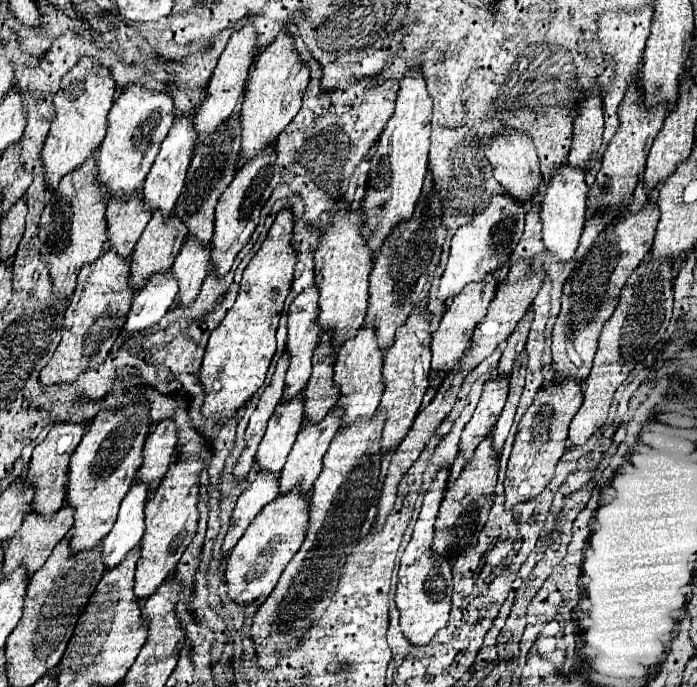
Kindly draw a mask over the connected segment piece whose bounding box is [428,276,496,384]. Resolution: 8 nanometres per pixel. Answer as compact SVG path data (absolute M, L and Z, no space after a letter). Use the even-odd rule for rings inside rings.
M486 276L486 280L482 280L478 284L468 284L454 298L454 302L446 308L446 312L440 320L440 326L432 334L432 342L430 342L430 350L432 350L432 370L430 370L430 376L428 376L430 384L442 382L454 370L454 366L460 362L460 358L470 350L472 330L482 320L482 316L486 314L486 308L488 308L490 300L494 298L494 292L496 292L496 280L492 276Z

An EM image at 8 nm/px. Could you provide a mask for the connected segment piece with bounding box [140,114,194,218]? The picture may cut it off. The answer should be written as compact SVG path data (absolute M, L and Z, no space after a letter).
M190 114L188 116L176 116L174 126L170 128L168 136L164 138L160 152L158 152L158 156L156 156L156 160L154 160L154 164L152 164L146 180L144 180L144 188L140 192L144 208L150 214L160 212L162 218L170 216L170 212L176 204L176 198L180 196L180 190L184 186L184 176L186 176L192 154L194 154L194 120Z

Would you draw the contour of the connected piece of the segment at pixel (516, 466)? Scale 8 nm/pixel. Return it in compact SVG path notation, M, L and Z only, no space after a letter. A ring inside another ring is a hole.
M574 380L550 382L546 390L538 390L532 406L526 410L526 414L518 424L514 448L508 460L508 470L504 478L506 510L512 510L516 504L536 498L554 478L554 468L562 458L562 454L566 452L568 426L576 416L580 404L582 404L582 390L578 384L574 384Z

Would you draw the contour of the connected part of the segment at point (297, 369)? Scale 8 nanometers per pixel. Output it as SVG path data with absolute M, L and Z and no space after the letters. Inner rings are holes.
M312 286L308 290L304 290L302 294L298 294L290 308L288 308L288 338L286 338L286 352L290 356L290 364L286 370L286 388L284 388L284 398L292 400L296 398L302 388L308 382L310 370L312 370L312 352L316 348L318 342L318 326L314 324L314 312L318 312L318 290Z

